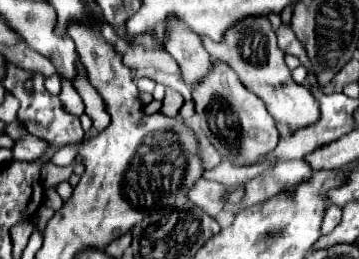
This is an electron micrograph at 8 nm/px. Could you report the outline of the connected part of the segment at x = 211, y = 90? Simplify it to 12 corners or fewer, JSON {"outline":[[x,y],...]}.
{"outline":[[221,61],[193,89],[207,139],[253,165],[277,147],[265,103]]}

